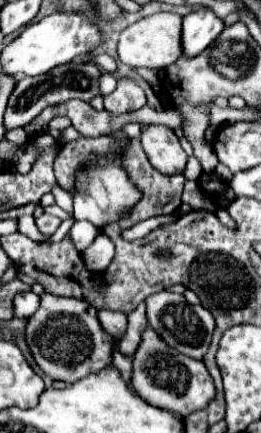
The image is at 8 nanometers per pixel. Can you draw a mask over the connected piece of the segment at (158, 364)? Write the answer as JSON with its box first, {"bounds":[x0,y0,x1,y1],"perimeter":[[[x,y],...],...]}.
{"bounds":[132,327,216,417],"perimeter":[[[148,327],[144,331],[140,349],[134,353],[132,387],[150,405],[178,411],[184,417],[208,407],[208,403],[214,401],[214,397],[216,397],[214,381],[212,381],[208,369],[204,367],[204,363],[184,357],[182,353],[176,353],[176,349],[164,345],[164,341],[160,341],[160,337],[156,337],[152,327]]]}

